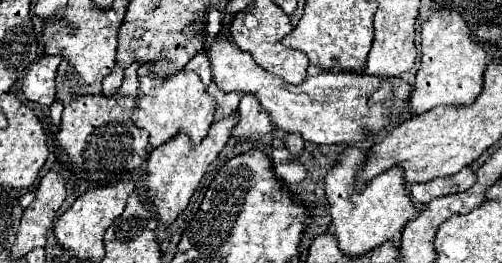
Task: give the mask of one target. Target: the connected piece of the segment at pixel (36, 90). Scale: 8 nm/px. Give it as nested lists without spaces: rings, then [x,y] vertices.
[[[43,55],[29,67],[21,85],[21,91],[29,101],[43,105],[51,105],[55,101],[55,71],[59,63],[59,55]]]

